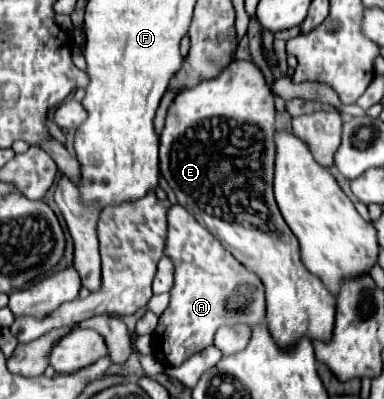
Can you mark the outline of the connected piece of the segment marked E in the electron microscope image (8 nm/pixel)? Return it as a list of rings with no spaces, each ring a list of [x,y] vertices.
[[[233,60],[219,76],[203,80],[183,90],[171,104],[161,132],[161,174],[173,188],[179,204],[207,228],[225,250],[229,250],[249,272],[257,274],[265,286],[267,326],[279,344],[293,344],[299,336],[327,340],[335,322],[335,296],[301,262],[299,242],[283,220],[273,198],[275,162],[275,106],[269,84],[261,70],[247,60]]]

